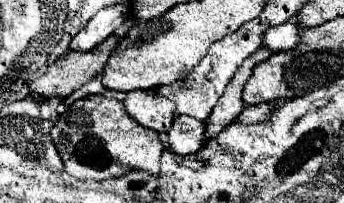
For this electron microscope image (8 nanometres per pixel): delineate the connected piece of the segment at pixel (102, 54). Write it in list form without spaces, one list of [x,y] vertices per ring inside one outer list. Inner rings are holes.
[[[110,36],[88,52],[68,50],[52,66],[48,66],[48,70],[42,76],[30,84],[30,90],[44,98],[70,96],[74,90],[78,90],[82,84],[86,84],[88,80],[92,80],[102,72],[116,44],[118,38]]]

